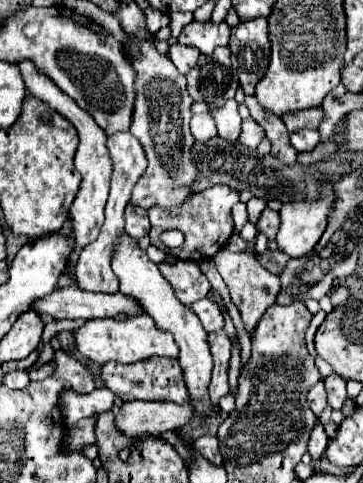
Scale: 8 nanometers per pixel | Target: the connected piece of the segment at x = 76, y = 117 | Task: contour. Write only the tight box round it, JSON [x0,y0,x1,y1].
[20,61,112,245]

